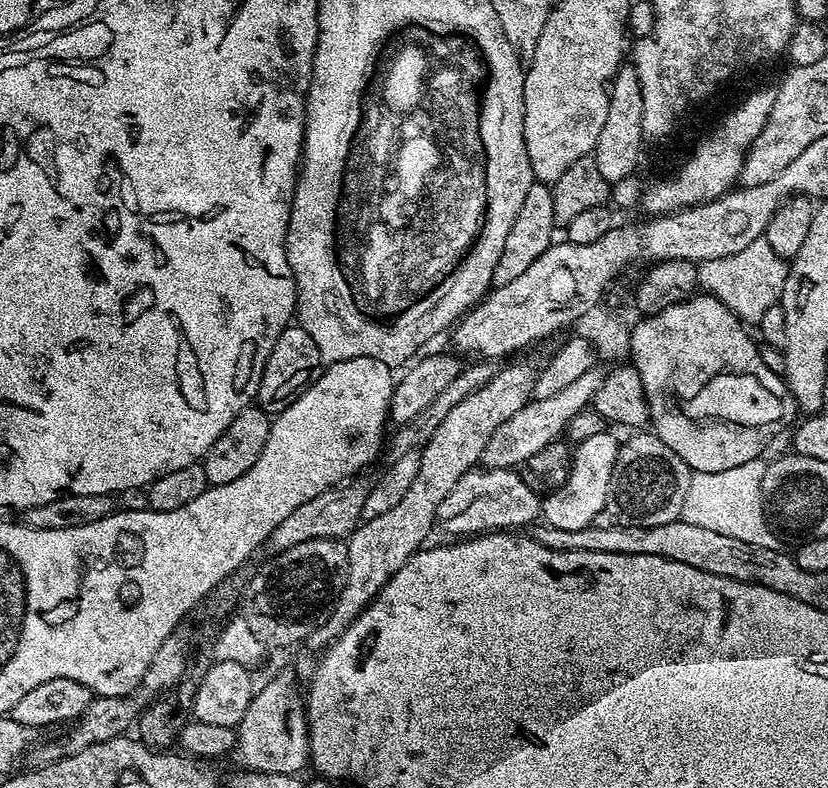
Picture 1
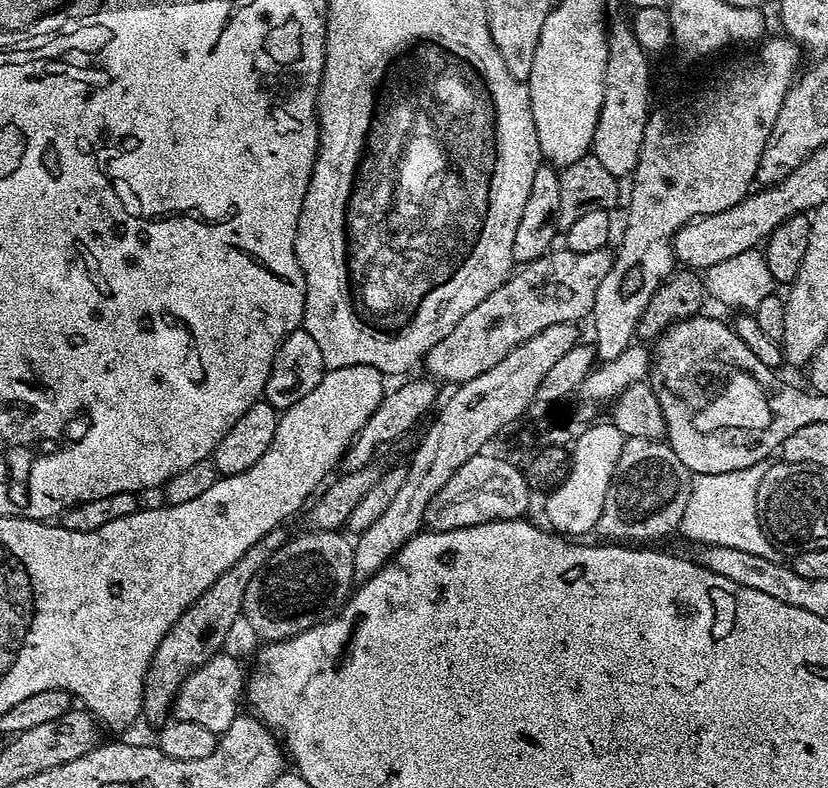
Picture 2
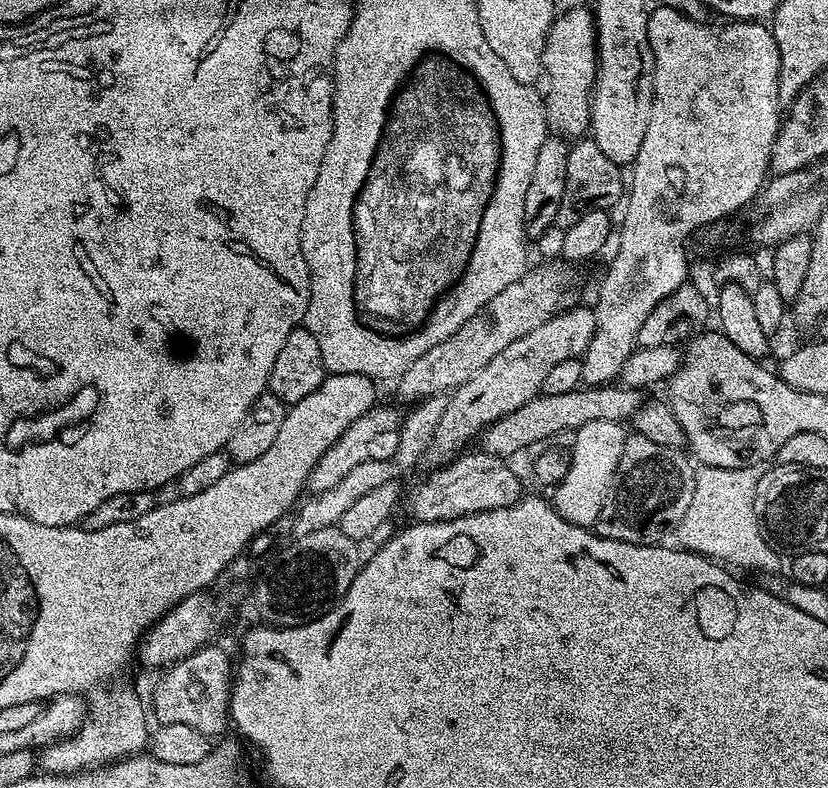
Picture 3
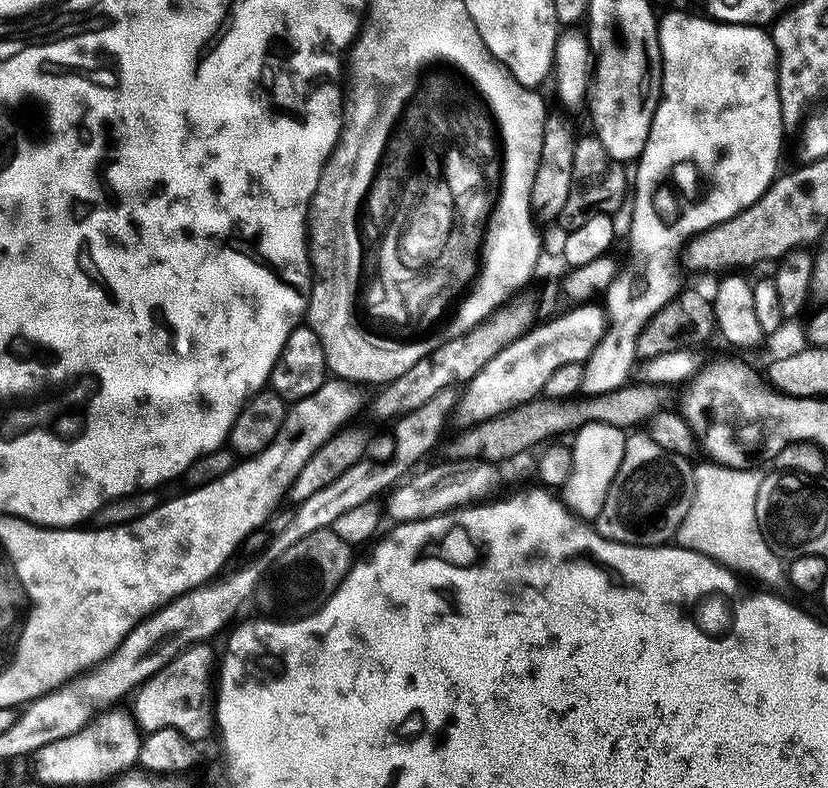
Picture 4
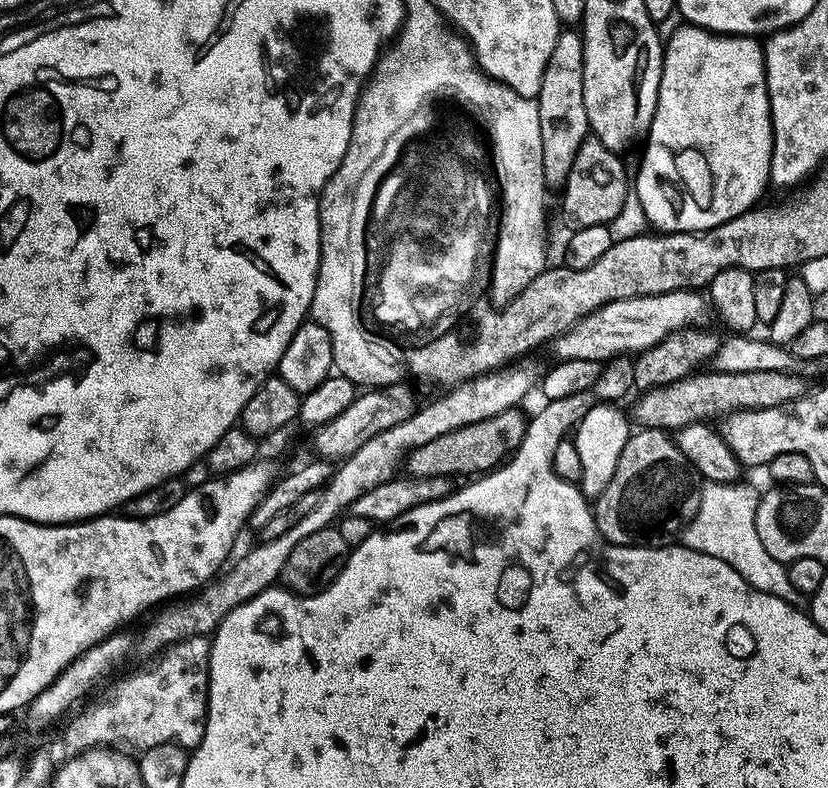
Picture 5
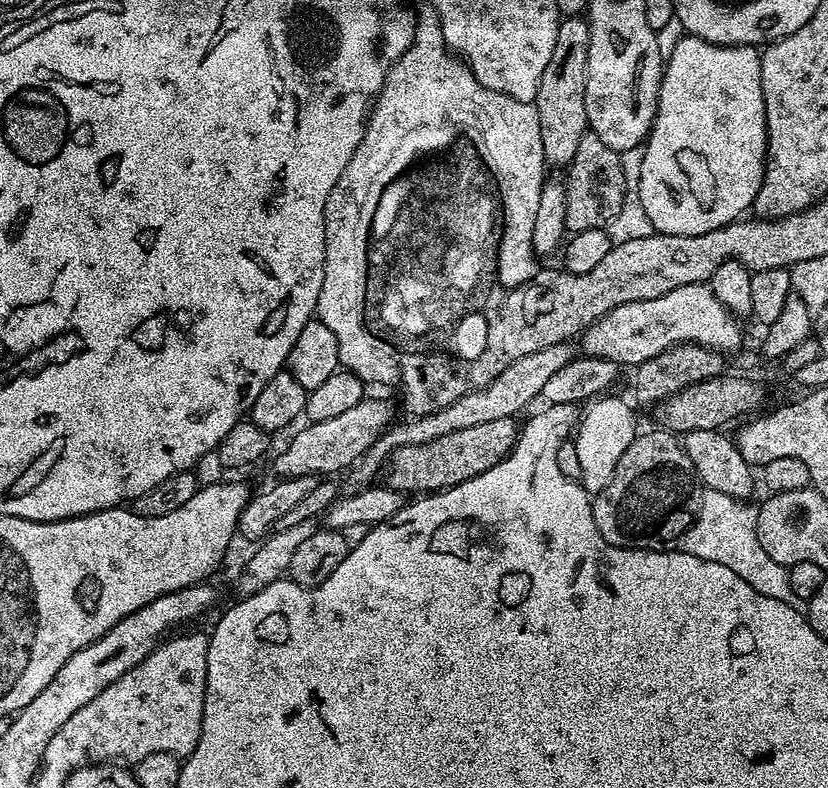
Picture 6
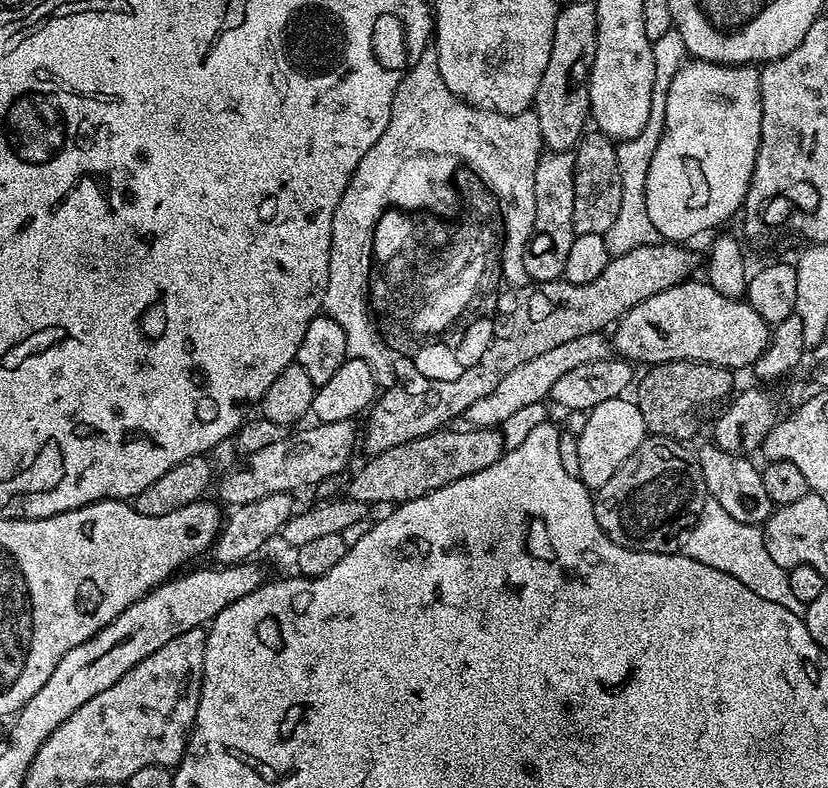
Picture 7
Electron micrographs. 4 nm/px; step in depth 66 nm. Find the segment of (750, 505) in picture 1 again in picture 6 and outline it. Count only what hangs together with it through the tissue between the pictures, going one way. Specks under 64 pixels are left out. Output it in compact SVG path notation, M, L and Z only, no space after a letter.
M705 491L696 520L680 537L679 547L698 558L706 558L706 562L730 566L730 570L734 570L734 574L741 576L758 594L766 594L766 598L778 598L778 602L786 602L794 610L807 613L808 601L794 594L790 587L788 568L774 562L774 558L762 550L756 529L757 509L750 505L751 503L734 499L730 494Z

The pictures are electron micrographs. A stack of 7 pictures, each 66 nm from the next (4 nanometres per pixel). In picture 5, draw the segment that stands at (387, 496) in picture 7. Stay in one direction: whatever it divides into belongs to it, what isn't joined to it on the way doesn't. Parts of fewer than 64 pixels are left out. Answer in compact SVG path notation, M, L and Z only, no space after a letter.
M519 407L502 410L502 414L494 414L494 418L470 422L470 426L450 430L450 434L442 434L442 438L426 442L426 446L418 446L409 454L406 461L407 475L421 480L432 479L435 476L455 478L456 475L472 478L477 474L487 474L499 468L501 463L507 461L519 448L522 438L528 432L529 417L523 416L520 411Z

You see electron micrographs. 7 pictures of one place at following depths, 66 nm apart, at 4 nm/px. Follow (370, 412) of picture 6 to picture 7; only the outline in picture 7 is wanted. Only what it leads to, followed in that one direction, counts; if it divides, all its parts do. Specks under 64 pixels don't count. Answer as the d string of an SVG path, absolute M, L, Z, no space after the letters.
M343 420L329 424L316 422L313 425L313 428L297 427L278 442L258 450L258 454L243 457L237 468L230 469L221 480L219 477L219 499L225 505L228 503L228 506L258 502L258 498L266 498L270 494L296 494L299 488L312 488L315 484L338 475L347 466L352 451L356 446L358 448L358 430L356 434L355 423L352 420Z

